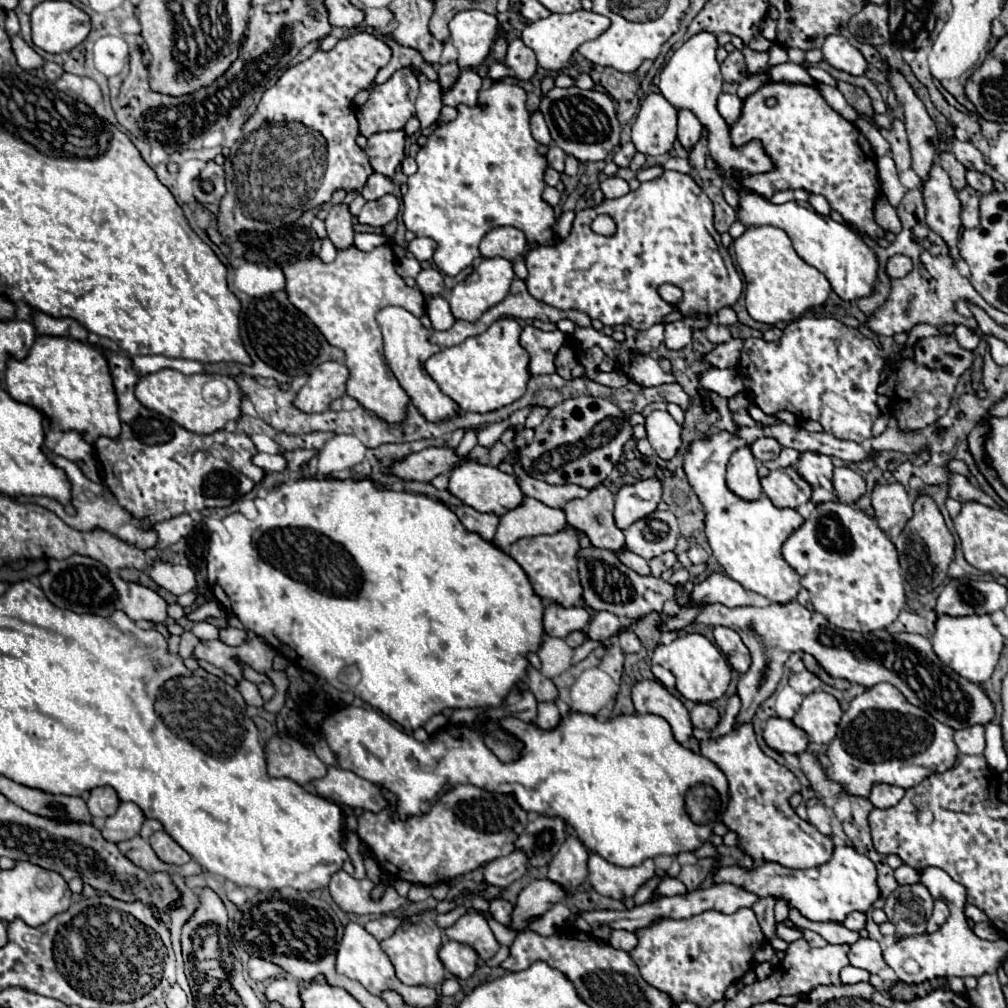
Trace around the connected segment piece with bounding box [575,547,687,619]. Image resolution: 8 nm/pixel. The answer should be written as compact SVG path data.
M585 547L585 549L579 549L575 557L577 557L577 565L579 565L579 583L583 587L583 601L593 611L609 611L609 613L617 615L619 619L623 619L623 617L637 619L651 611L661 611L661 607L667 599L677 599L679 605L687 603L687 593L681 587L675 589L673 585L669 585L663 579L653 577L653 575L647 575L647 577L637 575L635 571L625 567L613 551Z

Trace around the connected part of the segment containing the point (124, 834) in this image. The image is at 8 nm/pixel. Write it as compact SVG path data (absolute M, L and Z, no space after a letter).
M121 803L117 813L105 819L101 833L107 841L121 843L121 841L133 839L139 833L143 821L145 821L145 815L135 803Z

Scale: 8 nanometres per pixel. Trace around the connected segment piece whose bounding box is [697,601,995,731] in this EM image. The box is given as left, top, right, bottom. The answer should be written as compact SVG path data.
M787 603L787 605L767 605L767 607L735 607L729 609L725 605L709 605L703 607L701 615L697 617L697 623L705 625L723 625L739 633L739 637L745 641L747 649L751 651L751 667L745 675L741 675L737 693L741 697L741 713L735 723L747 723L753 719L755 711L765 703L777 689L785 661L795 651L811 653L817 663L837 679L847 679L849 683L863 685L865 689L877 685L877 683L891 683L897 687L905 699L933 715L939 723L959 731L971 725L987 725L995 719L995 707L993 701L987 697L987 693L981 689L979 683L973 683L961 675L957 675L951 667L943 665L939 657L935 655L931 641L921 635L911 633L887 633L871 631L871 633L855 633L837 629L831 625L821 613L809 611L799 603Z

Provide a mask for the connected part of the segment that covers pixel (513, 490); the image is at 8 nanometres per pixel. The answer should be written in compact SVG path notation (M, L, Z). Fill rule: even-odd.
M469 461L469 463L463 463L459 467L455 467L451 471L451 477L449 477L449 491L459 497L465 505L481 511L481 513L495 513L497 517L505 515L507 511L523 505L523 499L525 499L525 493L517 481L515 475L507 475L507 473L501 473L497 467L491 467L491 465L481 465L477 461Z

